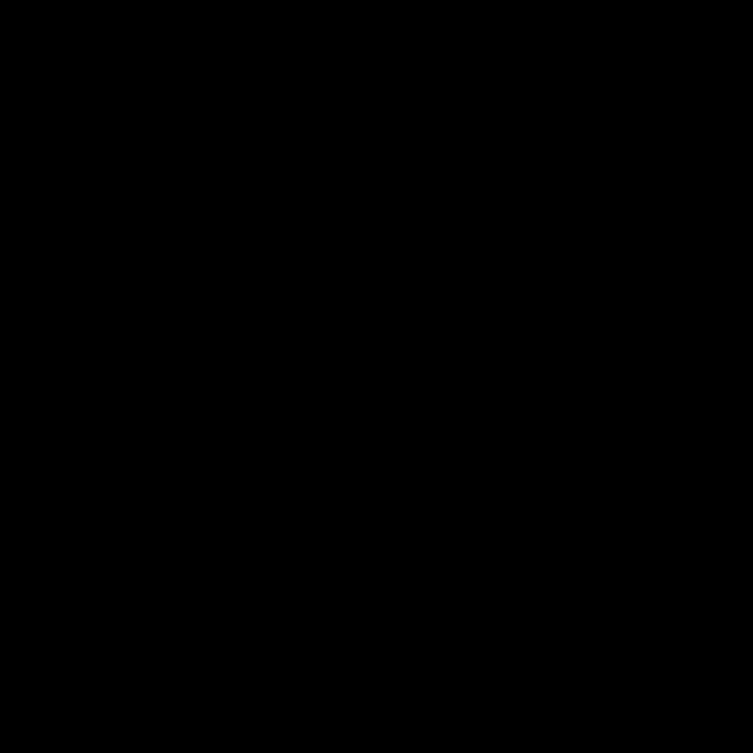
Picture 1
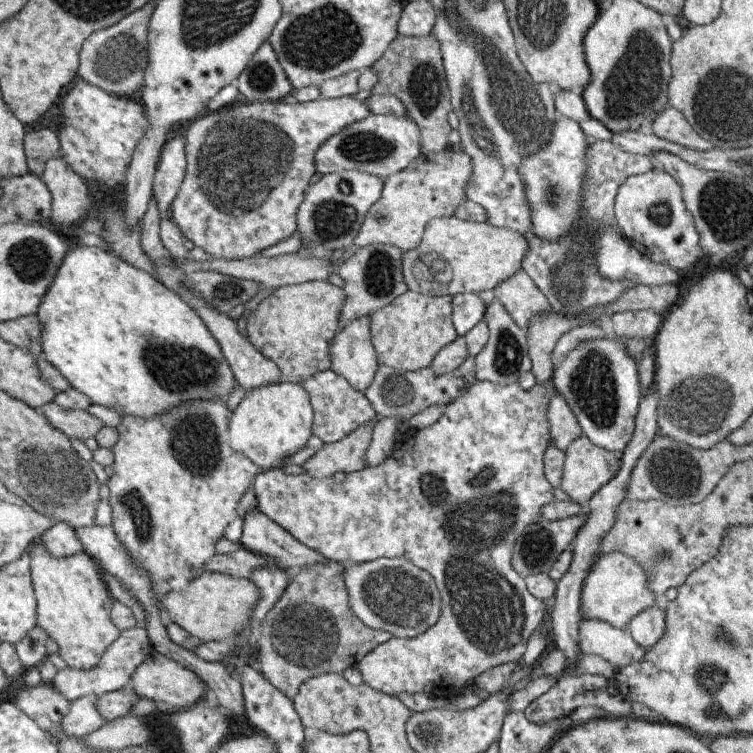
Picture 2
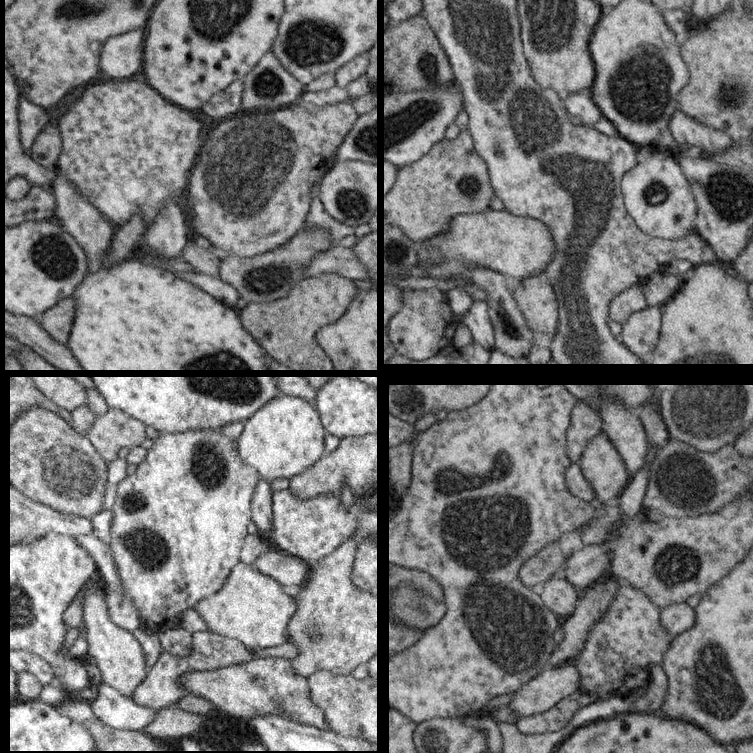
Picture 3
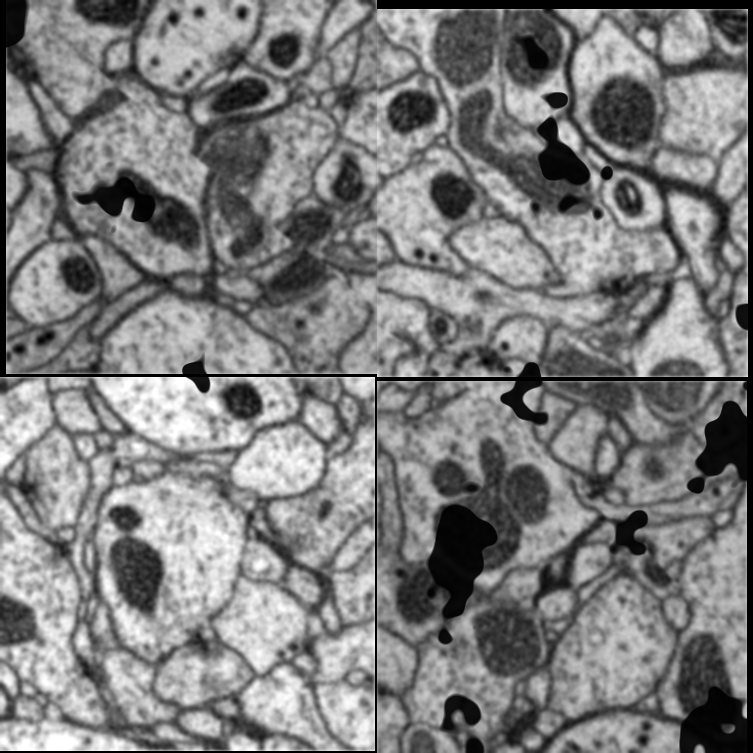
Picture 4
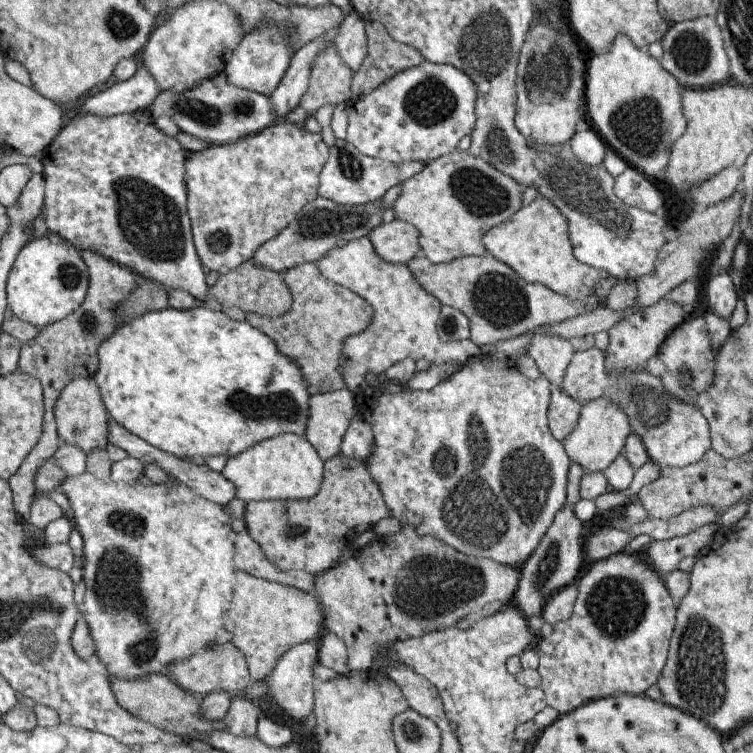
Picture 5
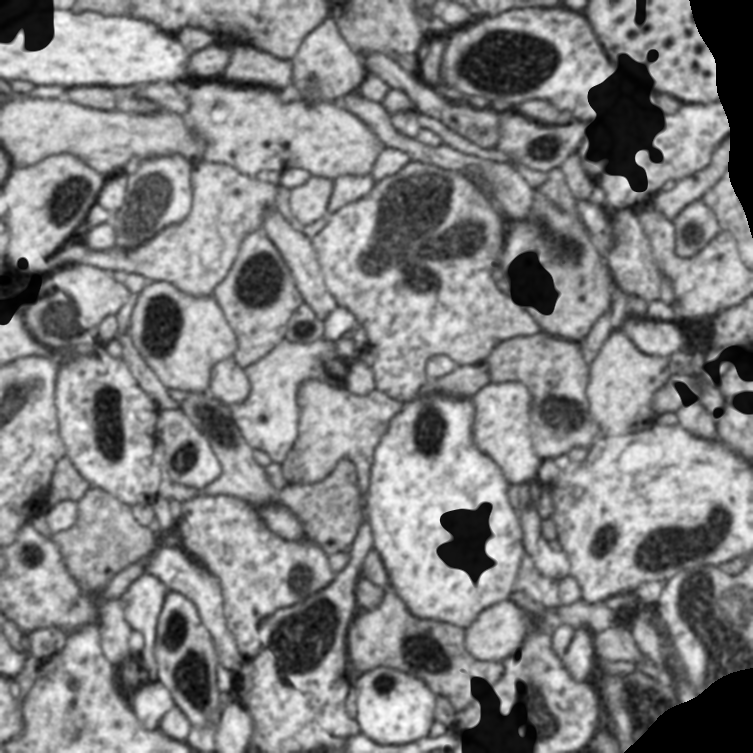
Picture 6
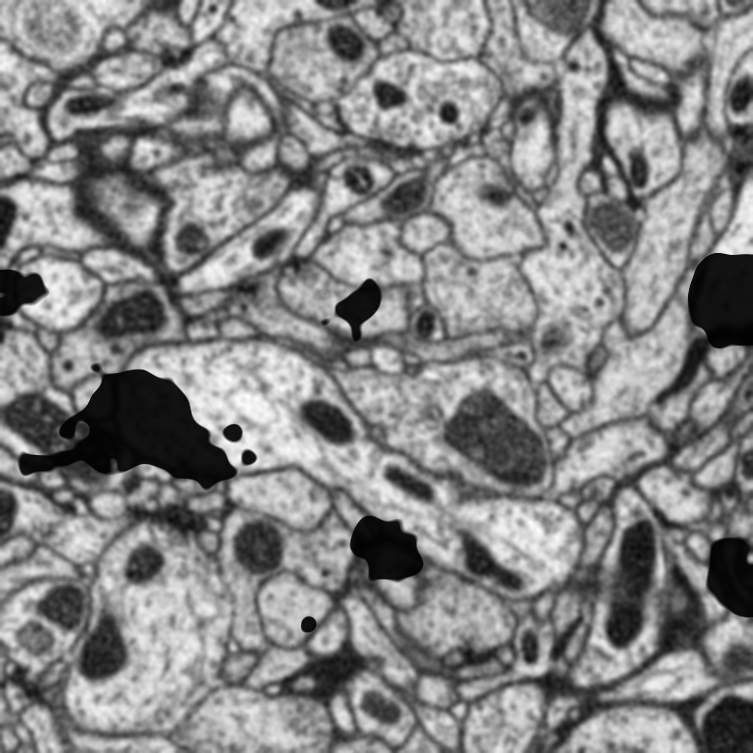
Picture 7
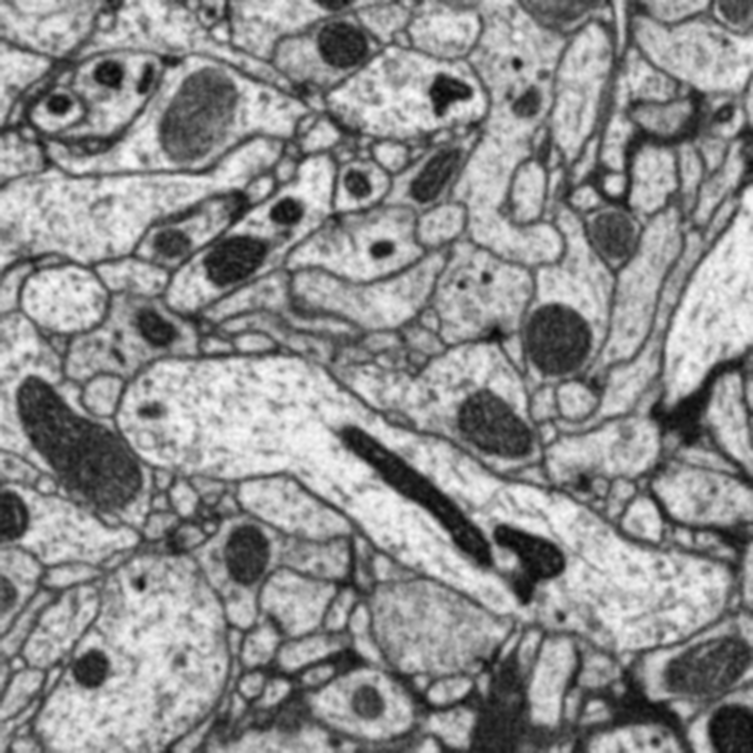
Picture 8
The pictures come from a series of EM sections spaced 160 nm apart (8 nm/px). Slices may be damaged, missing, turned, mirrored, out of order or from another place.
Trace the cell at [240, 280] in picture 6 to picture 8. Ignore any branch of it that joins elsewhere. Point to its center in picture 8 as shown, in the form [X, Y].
[477, 297]

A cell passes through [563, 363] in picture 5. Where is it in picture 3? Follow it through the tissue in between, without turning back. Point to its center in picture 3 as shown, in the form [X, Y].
[536, 301]

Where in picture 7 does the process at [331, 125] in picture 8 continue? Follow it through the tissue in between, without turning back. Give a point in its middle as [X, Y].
[319, 141]

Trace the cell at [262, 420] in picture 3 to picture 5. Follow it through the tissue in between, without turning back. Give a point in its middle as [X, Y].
[285, 468]

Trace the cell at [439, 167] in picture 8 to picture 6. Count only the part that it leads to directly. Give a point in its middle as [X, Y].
[242, 477]

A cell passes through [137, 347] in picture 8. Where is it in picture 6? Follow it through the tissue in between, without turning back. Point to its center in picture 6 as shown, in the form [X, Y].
[388, 634]

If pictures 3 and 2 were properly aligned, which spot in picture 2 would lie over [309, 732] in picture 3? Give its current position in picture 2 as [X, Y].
[300, 735]

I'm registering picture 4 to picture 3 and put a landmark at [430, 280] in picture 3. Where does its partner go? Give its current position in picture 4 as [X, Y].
[408, 293]

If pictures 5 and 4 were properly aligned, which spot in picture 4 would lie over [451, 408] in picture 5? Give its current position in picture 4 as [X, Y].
[455, 420]

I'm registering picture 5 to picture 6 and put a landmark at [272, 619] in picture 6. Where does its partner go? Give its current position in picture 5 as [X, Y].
[173, 201]

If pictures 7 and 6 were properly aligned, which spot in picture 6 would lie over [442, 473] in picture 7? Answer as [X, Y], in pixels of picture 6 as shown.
[442, 276]

